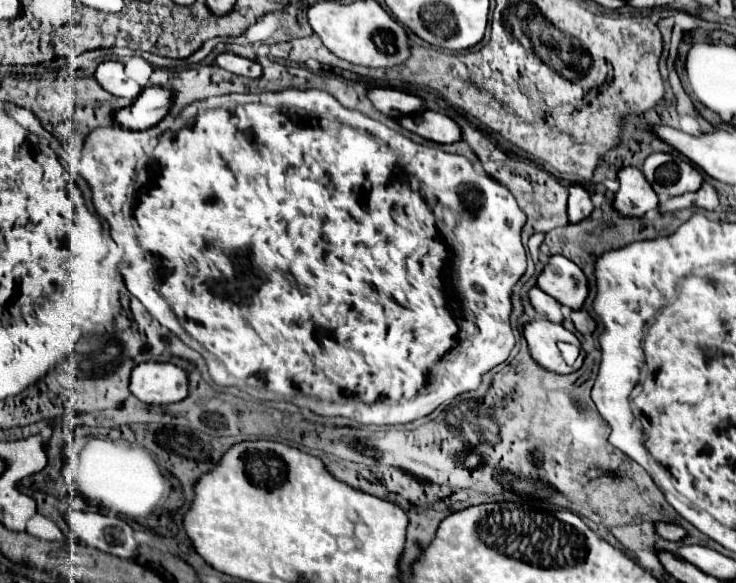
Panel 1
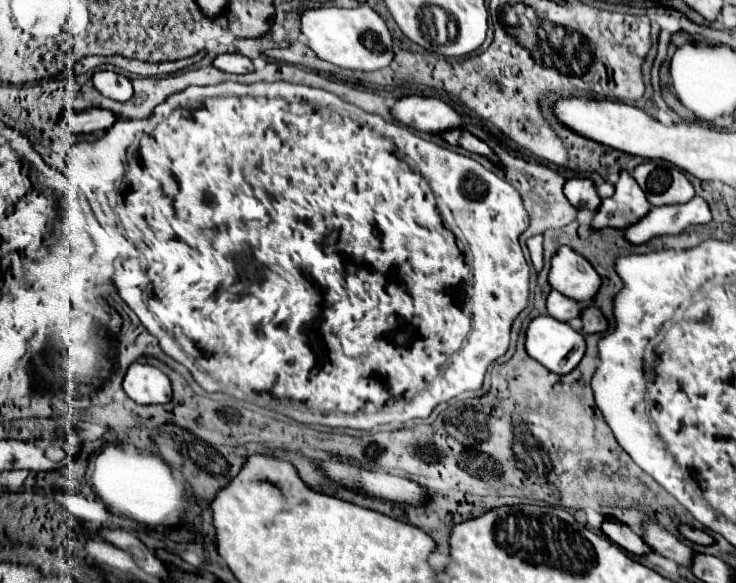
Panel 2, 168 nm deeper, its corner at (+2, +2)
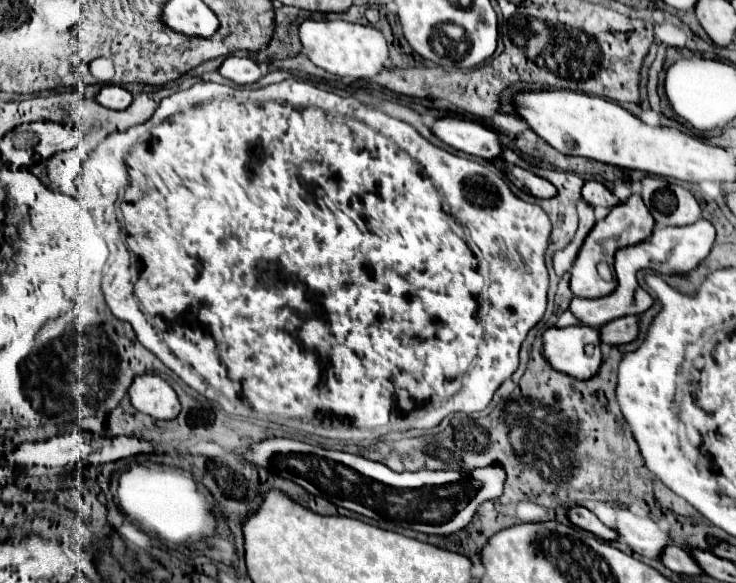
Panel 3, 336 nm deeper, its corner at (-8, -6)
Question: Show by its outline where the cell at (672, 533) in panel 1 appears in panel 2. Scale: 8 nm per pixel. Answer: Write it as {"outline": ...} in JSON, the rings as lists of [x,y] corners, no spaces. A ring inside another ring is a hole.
{"outline":[[[680,525],[680,533],[688,539],[688,541],[694,541],[694,543],[700,543],[700,545],[712,545],[714,543],[714,537],[706,531],[700,531],[700,529],[694,529],[690,525]]]}

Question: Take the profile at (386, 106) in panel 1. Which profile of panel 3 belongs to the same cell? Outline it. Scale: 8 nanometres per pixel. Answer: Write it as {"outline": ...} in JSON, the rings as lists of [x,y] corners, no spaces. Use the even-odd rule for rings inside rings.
{"outline":[[[440,117],[430,125],[430,131],[446,145],[468,155],[482,157],[486,161],[492,161],[502,153],[502,145],[498,141],[496,131],[478,121],[460,117]]]}

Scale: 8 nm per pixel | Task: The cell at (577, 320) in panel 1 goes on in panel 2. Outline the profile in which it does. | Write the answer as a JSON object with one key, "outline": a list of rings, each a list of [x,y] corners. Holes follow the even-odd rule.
{"outline":[[[586,307],[584,311],[582,311],[582,315],[580,315],[580,319],[582,319],[582,323],[584,323],[584,333],[588,335],[588,333],[602,333],[602,331],[606,331],[608,329],[608,321],[604,319],[604,315],[602,315],[602,311],[598,309],[598,307]]]}

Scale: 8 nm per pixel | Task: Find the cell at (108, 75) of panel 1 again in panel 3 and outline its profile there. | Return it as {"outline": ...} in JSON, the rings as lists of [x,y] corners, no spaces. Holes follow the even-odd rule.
{"outline":[[[104,85],[96,101],[108,109],[126,109],[132,103],[132,93],[120,85]]]}

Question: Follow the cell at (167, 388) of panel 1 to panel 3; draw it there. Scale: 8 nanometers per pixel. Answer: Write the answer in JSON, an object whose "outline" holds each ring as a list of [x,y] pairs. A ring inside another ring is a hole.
{"outline":[[[138,375],[130,387],[132,405],[156,419],[174,419],[180,413],[180,401],[176,391],[158,375]]]}

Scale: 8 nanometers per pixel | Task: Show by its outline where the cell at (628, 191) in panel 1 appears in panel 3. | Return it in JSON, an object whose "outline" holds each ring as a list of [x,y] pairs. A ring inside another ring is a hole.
{"outline":[[[634,193],[626,203],[620,203],[616,207],[610,209],[608,217],[604,217],[602,221],[598,221],[594,225],[594,229],[590,231],[590,235],[586,237],[572,269],[570,269],[570,291],[574,297],[582,297],[582,299],[598,299],[598,297],[606,297],[614,291],[614,287],[618,285],[616,283],[616,277],[612,277],[612,281],[604,281],[598,271],[596,271],[596,265],[598,263],[608,263],[610,269],[614,267],[614,253],[620,249],[620,247],[630,247],[630,245],[636,245],[640,241],[644,241],[646,237],[650,237],[654,229],[654,217],[650,215],[650,211],[644,207],[644,201],[642,201],[642,195],[640,193]]]}

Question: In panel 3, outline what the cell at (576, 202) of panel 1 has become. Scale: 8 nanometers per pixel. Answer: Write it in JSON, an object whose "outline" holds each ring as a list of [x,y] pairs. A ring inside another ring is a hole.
{"outline":[[[586,181],[582,187],[582,197],[592,207],[614,207],[620,201],[598,181]]]}

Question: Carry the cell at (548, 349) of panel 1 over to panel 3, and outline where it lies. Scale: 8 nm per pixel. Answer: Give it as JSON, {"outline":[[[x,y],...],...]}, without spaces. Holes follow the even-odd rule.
{"outline":[[[550,327],[542,333],[548,363],[574,379],[590,379],[602,363],[600,333],[594,327]]]}

